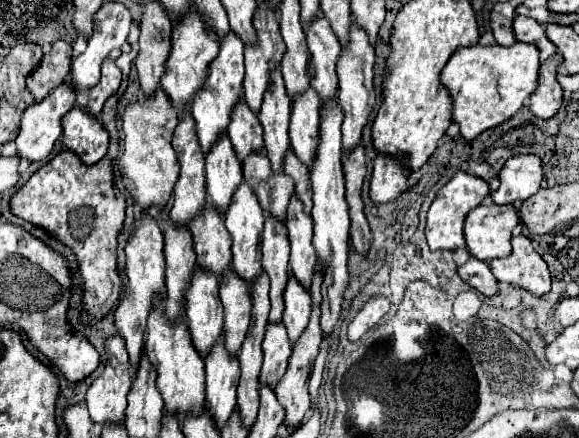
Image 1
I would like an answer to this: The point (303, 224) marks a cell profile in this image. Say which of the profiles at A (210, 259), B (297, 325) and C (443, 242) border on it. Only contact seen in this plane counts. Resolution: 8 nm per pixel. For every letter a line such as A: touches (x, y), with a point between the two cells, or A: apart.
A: apart
B: touches (299, 283)
C: apart

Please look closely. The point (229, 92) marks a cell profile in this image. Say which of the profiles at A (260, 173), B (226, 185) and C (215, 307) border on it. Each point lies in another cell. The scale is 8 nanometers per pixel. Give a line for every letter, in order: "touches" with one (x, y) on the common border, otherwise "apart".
A: apart
B: touches (214, 143)
C: apart

